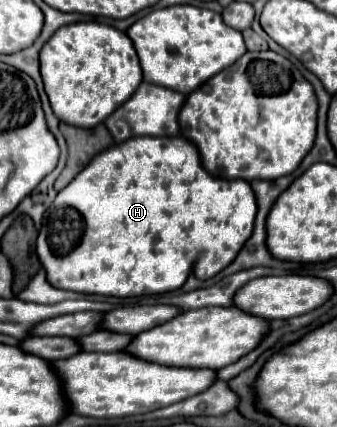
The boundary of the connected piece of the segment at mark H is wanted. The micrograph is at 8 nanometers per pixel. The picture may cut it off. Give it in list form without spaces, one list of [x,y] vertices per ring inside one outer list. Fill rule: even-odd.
[[[137,136],[129,138],[121,144],[113,144],[111,148],[97,154],[89,166],[85,166],[53,200],[53,204],[47,208],[43,216],[43,226],[39,230],[37,238],[37,256],[47,272],[47,282],[55,288],[73,290],[81,294],[101,294],[101,296],[115,296],[115,298],[127,298],[127,296],[143,296],[143,294],[163,294],[177,290],[185,284],[185,280],[193,274],[199,280],[213,278],[219,274],[225,266],[231,264],[235,254],[243,248],[243,242],[251,236],[253,224],[257,214],[257,202],[251,186],[245,180],[221,180],[207,174],[201,166],[199,152],[187,138],[175,136],[175,138],[153,138],[153,136]]]

